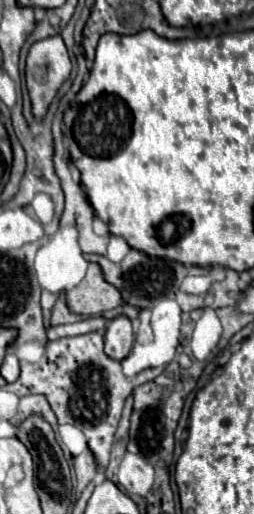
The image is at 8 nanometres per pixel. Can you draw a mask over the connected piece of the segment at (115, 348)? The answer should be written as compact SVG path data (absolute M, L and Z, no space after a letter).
M126 316L110 320L104 334L104 352L114 360L124 360L134 346L134 330Z

